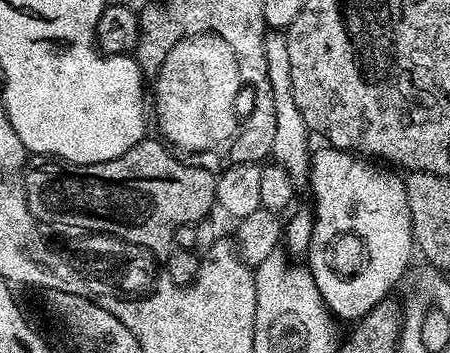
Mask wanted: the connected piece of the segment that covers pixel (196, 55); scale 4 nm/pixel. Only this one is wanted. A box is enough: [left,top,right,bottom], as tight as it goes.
[155,32,243,155]

